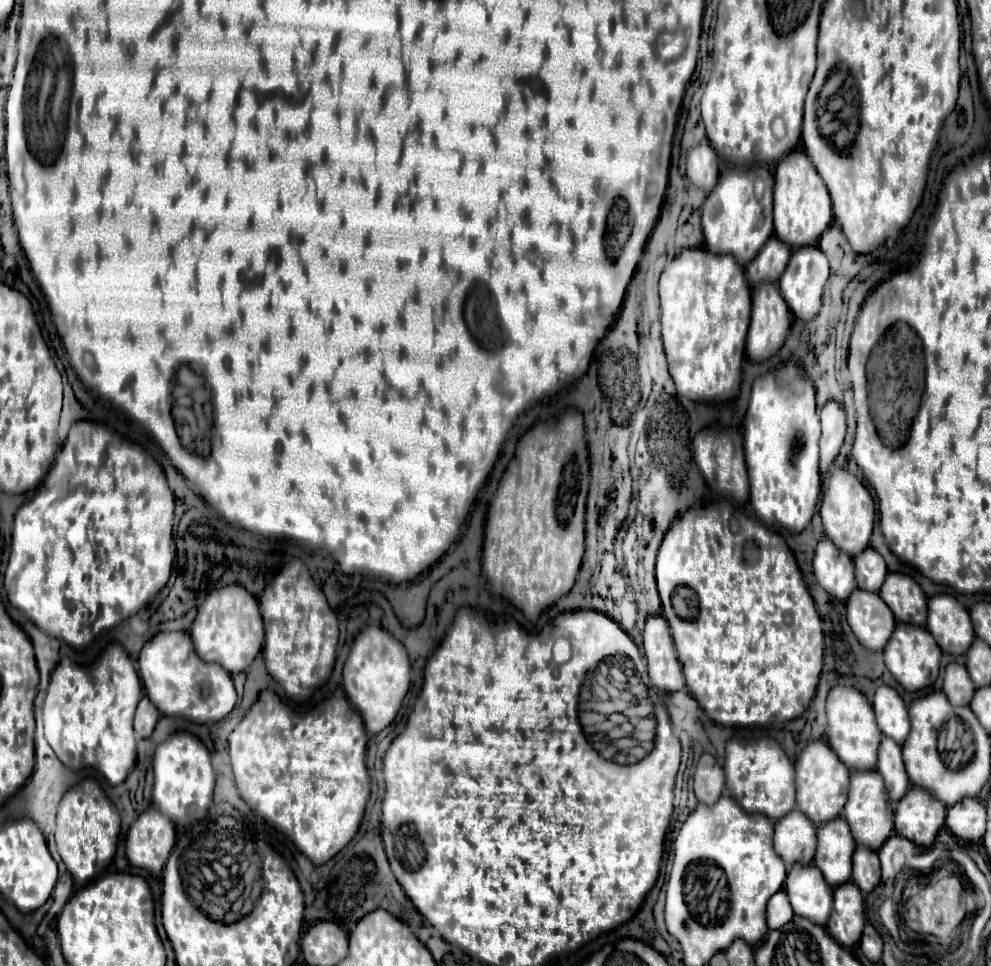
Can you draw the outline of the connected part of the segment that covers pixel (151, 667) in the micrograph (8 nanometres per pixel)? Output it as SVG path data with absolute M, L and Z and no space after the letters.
M162 631L154 635L140 651L138 673L146 695L164 715L178 715L196 723L214 723L224 719L236 705L236 689L230 673L222 665L200 661L186 631Z

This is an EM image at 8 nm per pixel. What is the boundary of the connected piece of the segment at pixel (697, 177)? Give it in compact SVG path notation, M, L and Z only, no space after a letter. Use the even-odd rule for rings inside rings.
M706 141L698 143L696 147L690 149L690 153L686 157L686 175L696 187L700 187L704 191L710 191L716 185L718 155Z

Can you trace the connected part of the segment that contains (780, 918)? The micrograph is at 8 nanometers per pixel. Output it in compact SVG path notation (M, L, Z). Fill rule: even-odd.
M784 891L774 893L768 901L768 911L766 911L768 927L780 929L780 925L786 925L788 921L792 921L792 917L794 917L794 913L792 913L792 905L790 905L786 893Z

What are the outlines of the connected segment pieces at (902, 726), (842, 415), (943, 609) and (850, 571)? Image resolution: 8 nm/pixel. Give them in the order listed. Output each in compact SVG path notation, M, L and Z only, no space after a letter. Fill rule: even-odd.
M880 685L874 695L874 711L876 711L876 721L878 727L882 729L884 735L892 737L898 745L902 745L908 737L910 729L910 717L904 699L898 695L894 687Z
M830 399L820 409L822 439L820 439L820 471L828 473L846 435L846 411L842 403Z
M946 593L928 599L926 629L932 633L942 651L952 655L966 653L974 639L974 629L968 611L952 595Z
M828 537L820 539L816 545L812 569L818 583L840 601L846 601L856 589L852 557L848 557L842 549L836 549Z

